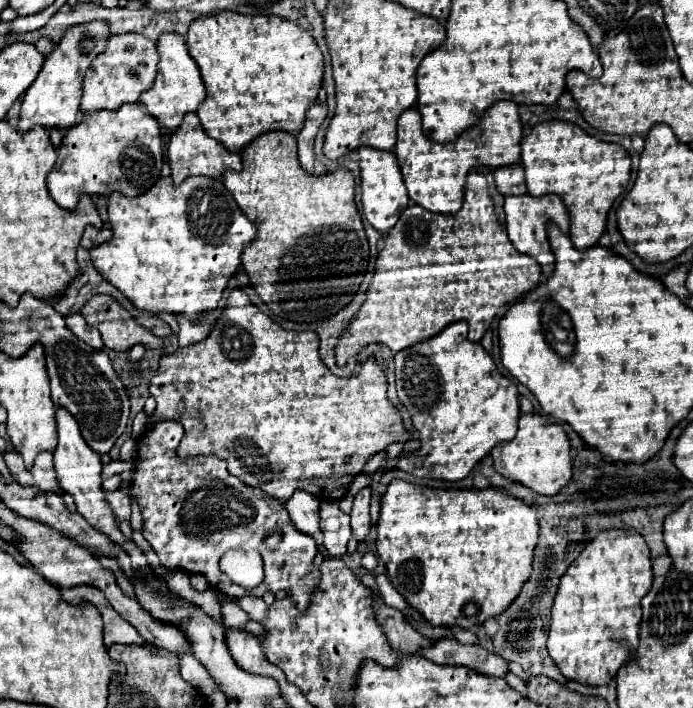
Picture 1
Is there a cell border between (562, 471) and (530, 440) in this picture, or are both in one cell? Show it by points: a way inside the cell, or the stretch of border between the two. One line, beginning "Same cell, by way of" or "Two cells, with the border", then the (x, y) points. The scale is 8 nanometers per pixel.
Same cell, by way of (546, 454)

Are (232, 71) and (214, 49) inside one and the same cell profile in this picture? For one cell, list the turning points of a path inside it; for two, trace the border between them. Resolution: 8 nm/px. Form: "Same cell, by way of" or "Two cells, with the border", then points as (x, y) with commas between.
Same cell, by way of (236, 65)

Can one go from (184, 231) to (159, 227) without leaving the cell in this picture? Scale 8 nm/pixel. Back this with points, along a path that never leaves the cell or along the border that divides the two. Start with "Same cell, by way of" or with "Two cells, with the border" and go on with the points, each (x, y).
Same cell, by way of (165, 222)

